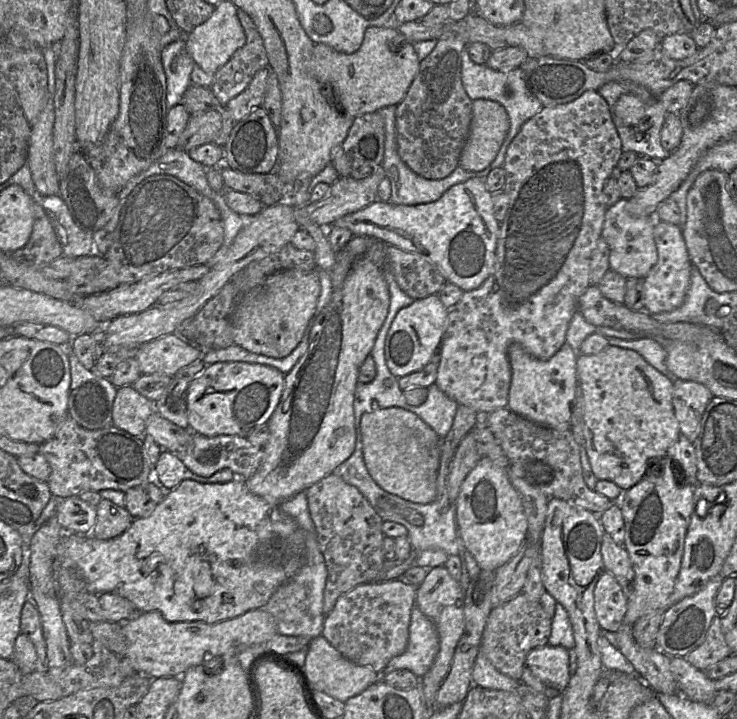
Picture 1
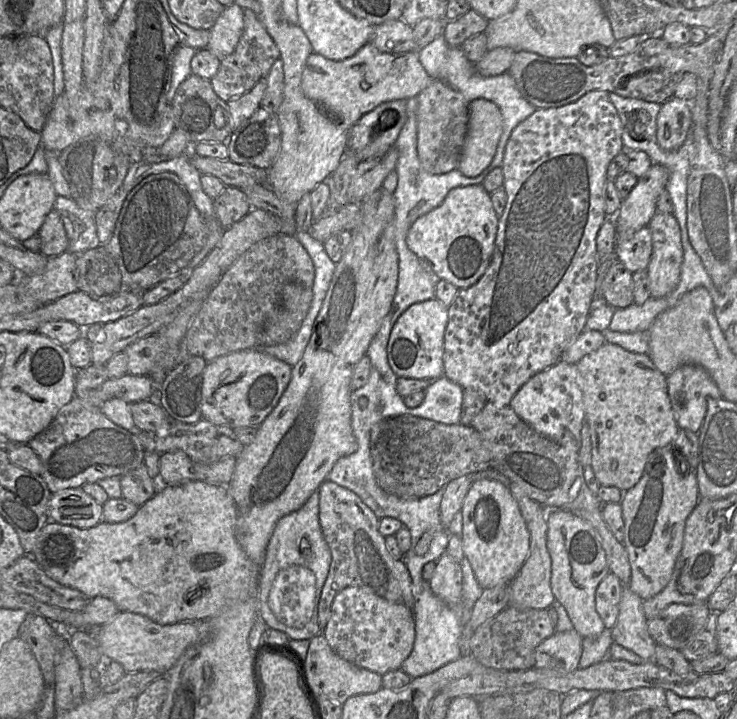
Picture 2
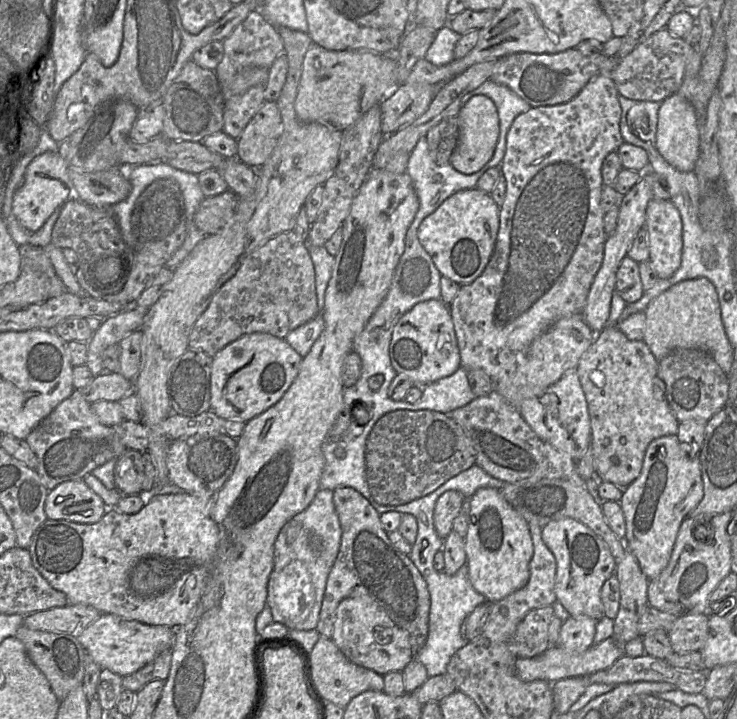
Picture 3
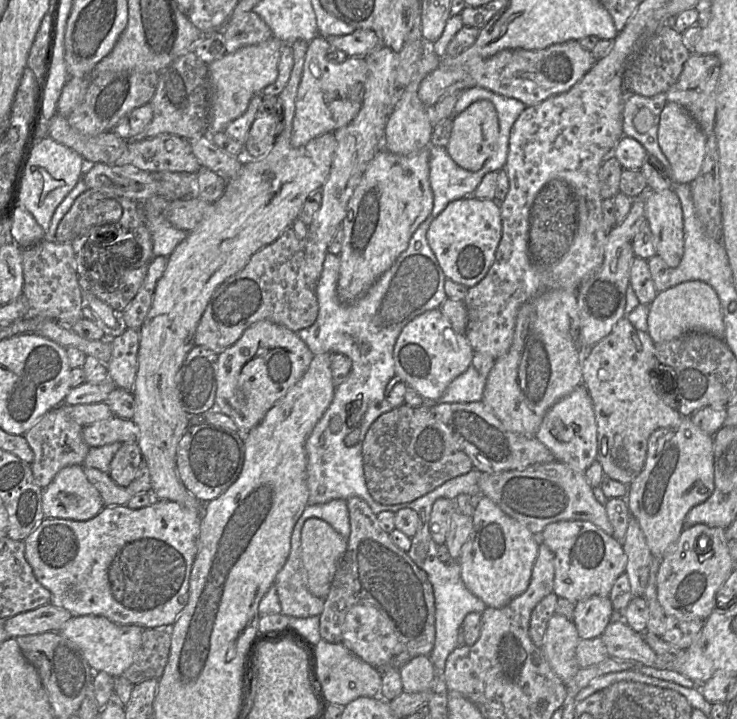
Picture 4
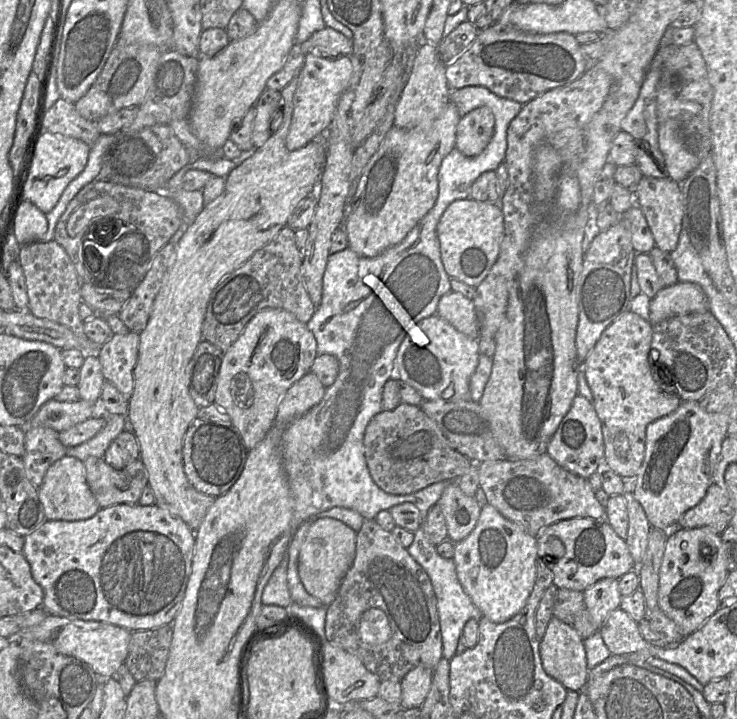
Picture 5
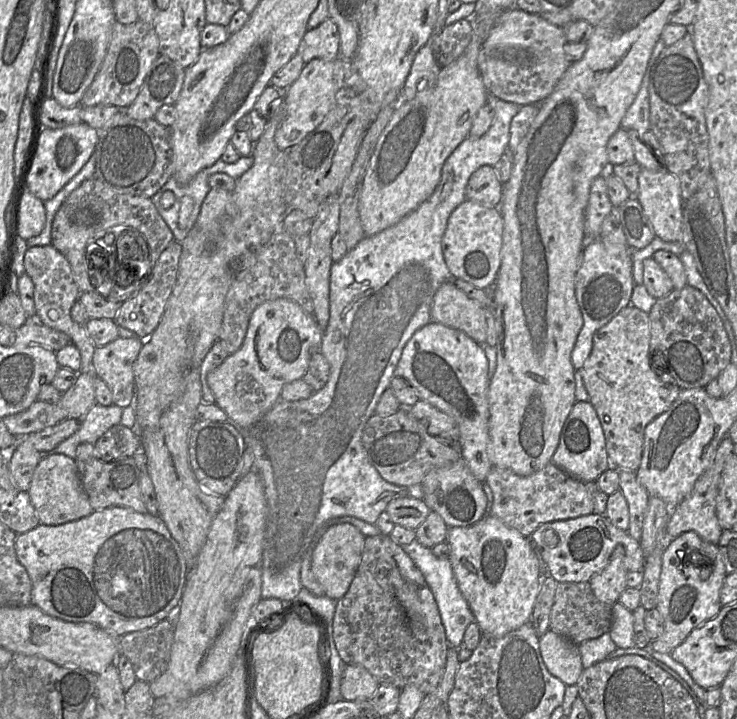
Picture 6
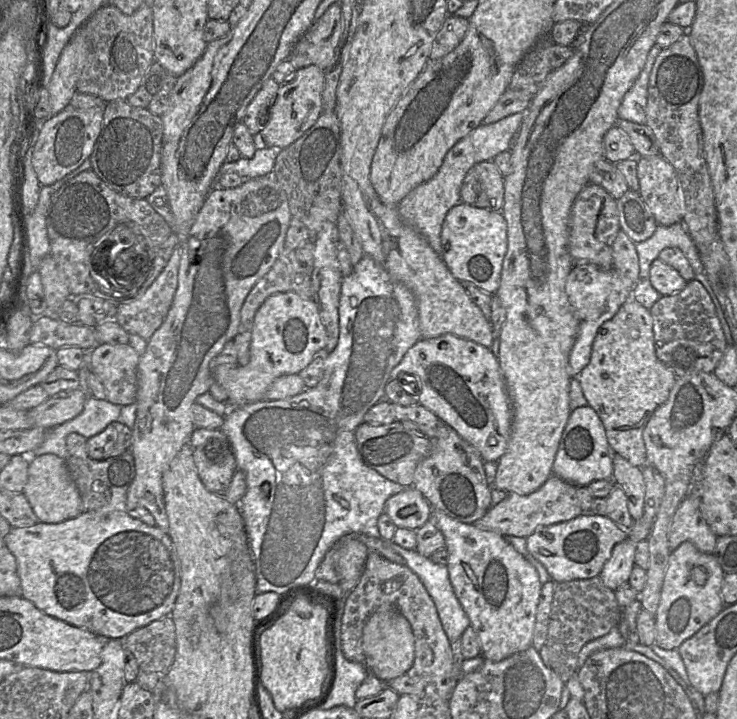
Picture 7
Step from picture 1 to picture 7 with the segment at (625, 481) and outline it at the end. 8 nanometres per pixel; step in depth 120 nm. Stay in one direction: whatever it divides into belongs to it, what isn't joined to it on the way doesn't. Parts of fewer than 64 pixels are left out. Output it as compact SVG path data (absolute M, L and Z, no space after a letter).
M632 298L599 327L590 361L578 375L588 405L604 425L612 451L637 467L647 465L643 430L654 411L668 399L676 378L656 356L650 310Z

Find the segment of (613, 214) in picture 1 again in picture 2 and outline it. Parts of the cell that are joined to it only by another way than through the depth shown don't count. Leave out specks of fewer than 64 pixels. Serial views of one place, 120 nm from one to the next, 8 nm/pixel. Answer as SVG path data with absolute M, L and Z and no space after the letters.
M645 226L635 232L629 239L617 241L615 256L617 261L635 273L646 270L652 255L652 235L650 228Z

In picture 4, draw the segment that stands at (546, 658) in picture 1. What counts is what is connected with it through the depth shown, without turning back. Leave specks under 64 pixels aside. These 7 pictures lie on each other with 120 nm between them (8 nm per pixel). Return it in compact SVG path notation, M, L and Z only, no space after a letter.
M591 596L577 602L572 621L580 639L600 637L609 624L613 611L609 597Z

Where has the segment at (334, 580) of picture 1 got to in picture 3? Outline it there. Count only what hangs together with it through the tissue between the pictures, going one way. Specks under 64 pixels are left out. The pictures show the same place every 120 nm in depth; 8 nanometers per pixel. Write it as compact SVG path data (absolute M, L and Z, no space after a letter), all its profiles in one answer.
M351 487L333 490L333 503L341 526L337 558L327 578L316 626L320 636L332 639L336 610L345 598L368 597L409 634L416 654L425 644L429 630L430 594L427 584L408 555L395 548L380 522L380 514L368 500Z

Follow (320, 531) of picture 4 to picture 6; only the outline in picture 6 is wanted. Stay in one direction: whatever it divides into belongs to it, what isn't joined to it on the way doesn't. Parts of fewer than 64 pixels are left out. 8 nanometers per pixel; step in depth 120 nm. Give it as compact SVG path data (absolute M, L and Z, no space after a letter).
M349 523L334 524L321 536L313 550L311 570L327 597L338 601L348 591L361 563L365 538Z

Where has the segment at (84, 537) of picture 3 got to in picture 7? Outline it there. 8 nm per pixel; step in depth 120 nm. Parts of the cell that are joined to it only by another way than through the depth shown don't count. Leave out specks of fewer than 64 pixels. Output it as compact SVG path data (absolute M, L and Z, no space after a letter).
M83 512L79 516L57 524L37 522L33 526L11 528L5 537L5 544L17 562L17 573L22 588L22 597L50 617L57 618L74 627L94 633L100 638L123 640L133 631L151 622L171 615L180 589L180 561L169 535L157 526L148 526L129 516L126 512L109 514Z

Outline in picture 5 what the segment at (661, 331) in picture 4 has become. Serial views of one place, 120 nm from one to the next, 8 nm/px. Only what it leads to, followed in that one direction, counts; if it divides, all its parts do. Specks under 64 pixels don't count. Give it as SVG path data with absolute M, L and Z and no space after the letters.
M677 282L663 287L651 299L649 308L651 325L674 316L709 311L706 295L699 285L692 282Z

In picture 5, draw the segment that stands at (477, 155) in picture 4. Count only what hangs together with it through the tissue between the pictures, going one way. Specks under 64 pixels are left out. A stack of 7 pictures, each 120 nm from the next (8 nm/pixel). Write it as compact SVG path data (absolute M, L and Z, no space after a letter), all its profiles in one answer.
M487 106L463 115L457 125L455 149L467 157L479 155L489 144L495 126L494 114Z

